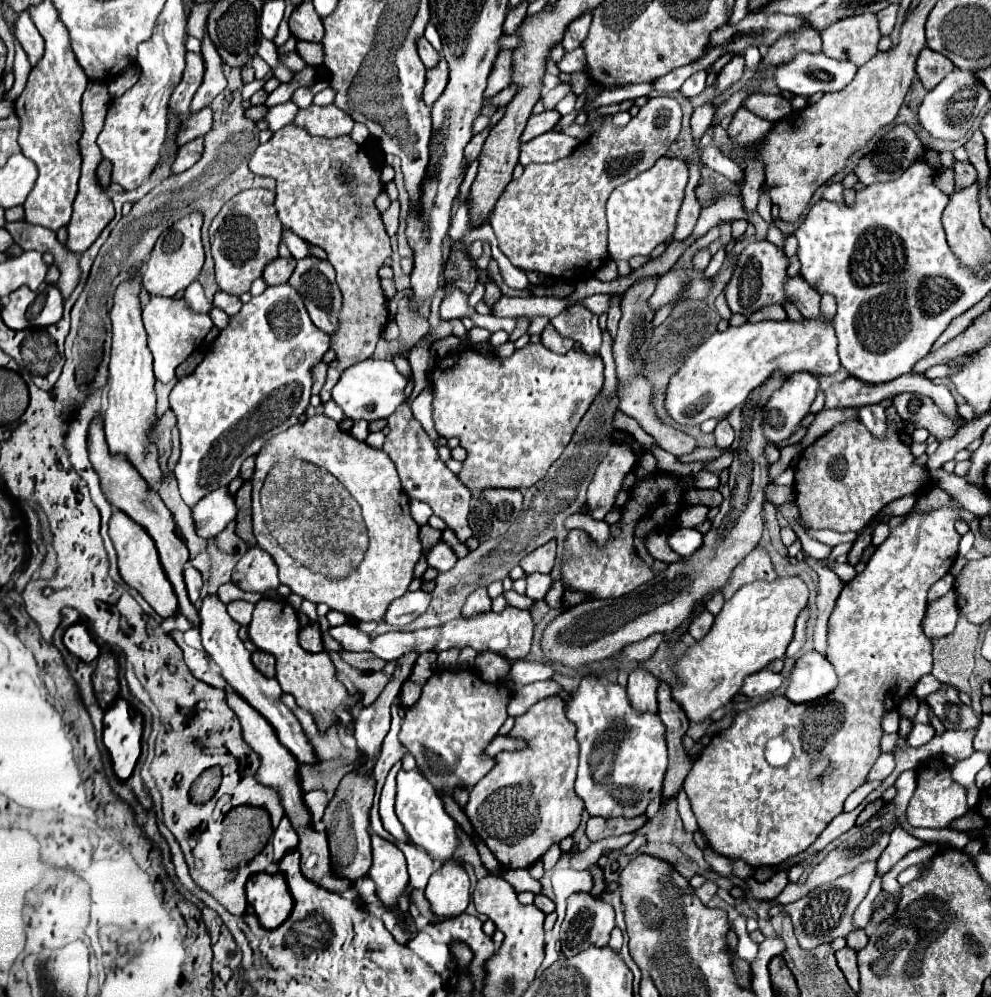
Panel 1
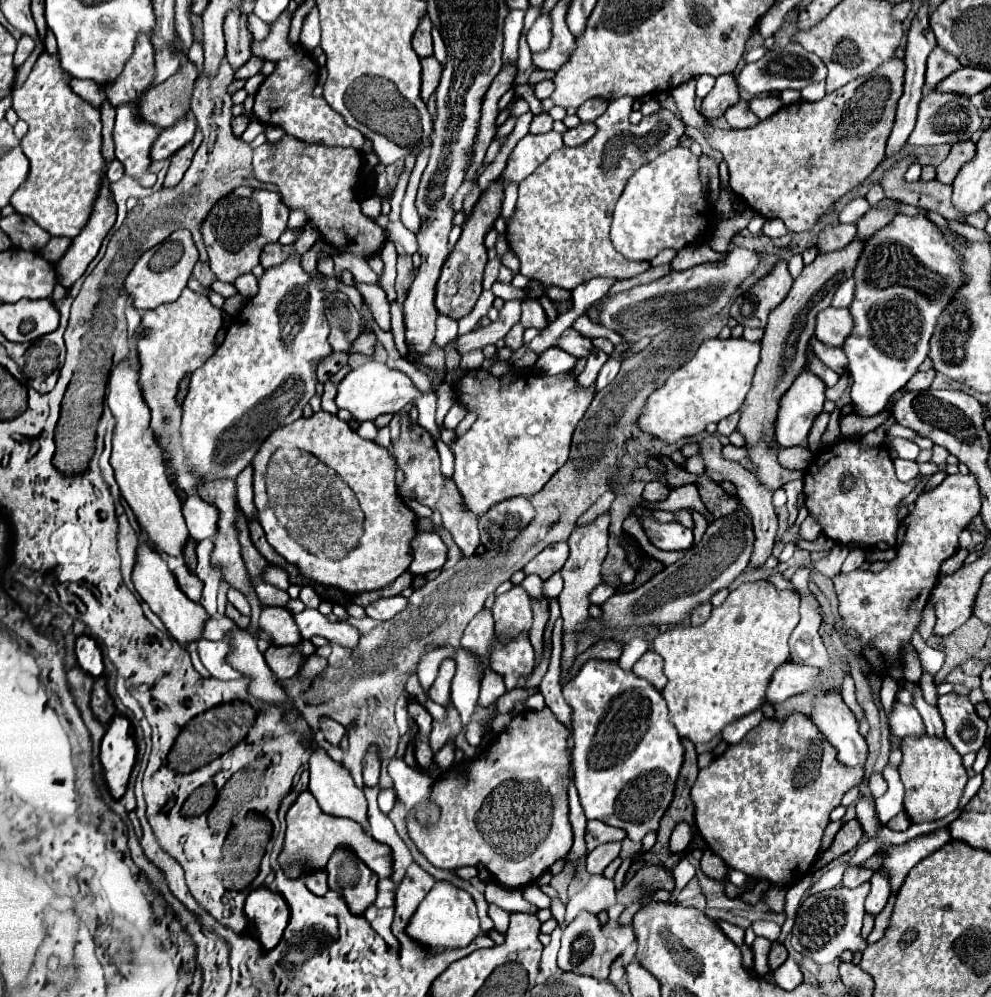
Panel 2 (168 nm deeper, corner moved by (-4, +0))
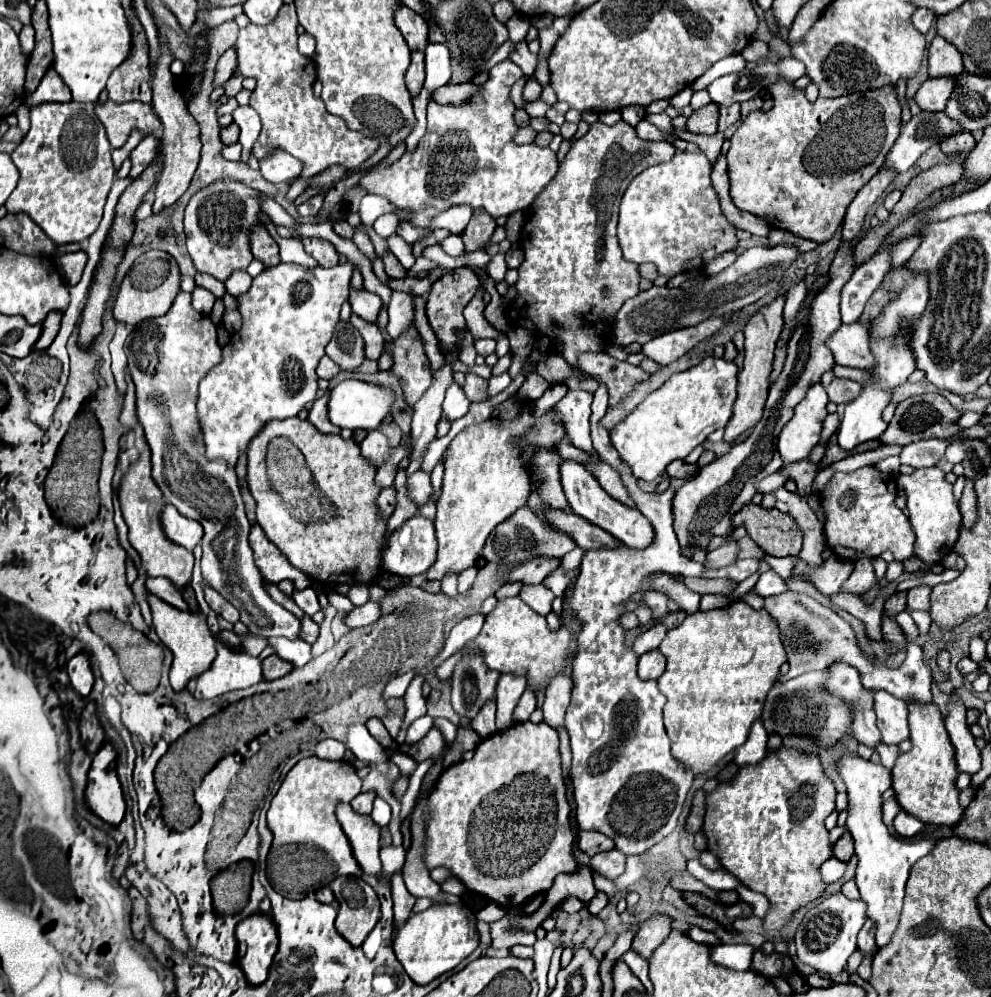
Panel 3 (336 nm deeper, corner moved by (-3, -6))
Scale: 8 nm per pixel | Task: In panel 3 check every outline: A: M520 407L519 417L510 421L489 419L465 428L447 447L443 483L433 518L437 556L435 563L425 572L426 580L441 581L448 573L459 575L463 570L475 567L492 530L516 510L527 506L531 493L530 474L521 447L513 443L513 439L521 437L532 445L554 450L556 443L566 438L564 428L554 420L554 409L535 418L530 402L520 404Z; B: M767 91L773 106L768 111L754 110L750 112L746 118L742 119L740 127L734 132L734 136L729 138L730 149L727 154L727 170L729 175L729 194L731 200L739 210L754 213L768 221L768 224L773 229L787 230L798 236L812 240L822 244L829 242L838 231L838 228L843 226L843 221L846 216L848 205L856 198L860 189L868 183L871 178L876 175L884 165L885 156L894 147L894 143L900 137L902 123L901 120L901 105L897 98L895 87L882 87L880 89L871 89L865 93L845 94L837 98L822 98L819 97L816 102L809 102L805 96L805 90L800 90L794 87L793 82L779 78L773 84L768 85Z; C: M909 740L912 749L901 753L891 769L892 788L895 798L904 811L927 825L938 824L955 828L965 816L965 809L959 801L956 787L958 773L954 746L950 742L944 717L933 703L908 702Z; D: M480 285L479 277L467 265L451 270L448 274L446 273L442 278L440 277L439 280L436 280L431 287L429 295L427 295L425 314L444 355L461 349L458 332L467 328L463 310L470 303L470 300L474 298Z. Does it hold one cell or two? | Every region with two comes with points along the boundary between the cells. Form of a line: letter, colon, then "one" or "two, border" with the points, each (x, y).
A: one
B: one
C: one
D: one

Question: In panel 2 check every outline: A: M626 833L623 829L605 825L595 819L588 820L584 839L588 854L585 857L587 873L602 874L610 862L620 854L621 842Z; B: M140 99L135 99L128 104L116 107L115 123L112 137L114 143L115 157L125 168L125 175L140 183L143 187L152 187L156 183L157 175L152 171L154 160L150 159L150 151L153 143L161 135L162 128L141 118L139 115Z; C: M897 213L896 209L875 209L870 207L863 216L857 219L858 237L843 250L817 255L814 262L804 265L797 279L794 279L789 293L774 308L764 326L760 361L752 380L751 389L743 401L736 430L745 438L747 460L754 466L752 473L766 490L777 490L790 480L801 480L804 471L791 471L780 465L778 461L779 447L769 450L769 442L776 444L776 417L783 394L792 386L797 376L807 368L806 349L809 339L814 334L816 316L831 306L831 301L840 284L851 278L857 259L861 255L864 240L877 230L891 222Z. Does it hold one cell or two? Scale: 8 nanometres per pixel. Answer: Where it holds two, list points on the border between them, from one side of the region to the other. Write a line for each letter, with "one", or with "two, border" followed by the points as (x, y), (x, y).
A: two, border (620, 842), (614, 840), (601, 843), (588, 852)
B: one
C: one

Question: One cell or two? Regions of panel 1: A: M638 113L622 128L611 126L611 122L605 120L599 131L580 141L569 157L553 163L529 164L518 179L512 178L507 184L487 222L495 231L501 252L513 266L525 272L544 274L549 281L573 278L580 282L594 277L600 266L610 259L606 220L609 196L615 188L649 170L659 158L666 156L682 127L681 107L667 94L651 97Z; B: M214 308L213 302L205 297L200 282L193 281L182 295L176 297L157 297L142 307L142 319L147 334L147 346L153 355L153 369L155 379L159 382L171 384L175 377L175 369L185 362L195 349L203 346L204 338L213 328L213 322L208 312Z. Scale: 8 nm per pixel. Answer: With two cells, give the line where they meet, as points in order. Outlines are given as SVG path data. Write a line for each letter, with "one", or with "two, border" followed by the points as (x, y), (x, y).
A: one
B: two, border (182, 295), (184, 300), (193, 309), (207, 313)

